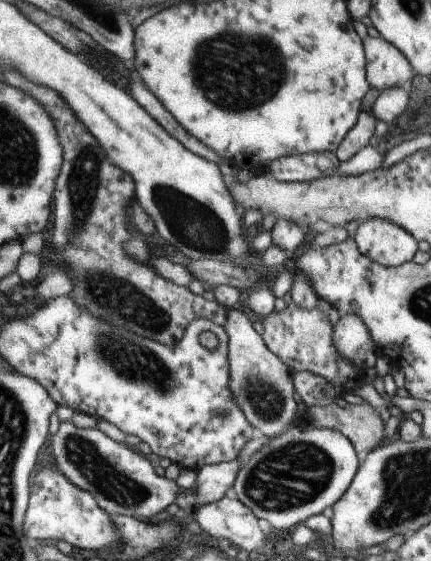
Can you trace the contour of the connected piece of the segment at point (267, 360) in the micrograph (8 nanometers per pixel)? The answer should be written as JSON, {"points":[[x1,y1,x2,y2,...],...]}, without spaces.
{"points":[[228,309,225,332,228,334,229,388,251,426,272,439,287,430,297,418,298,397,288,366,267,348,243,312]]}

